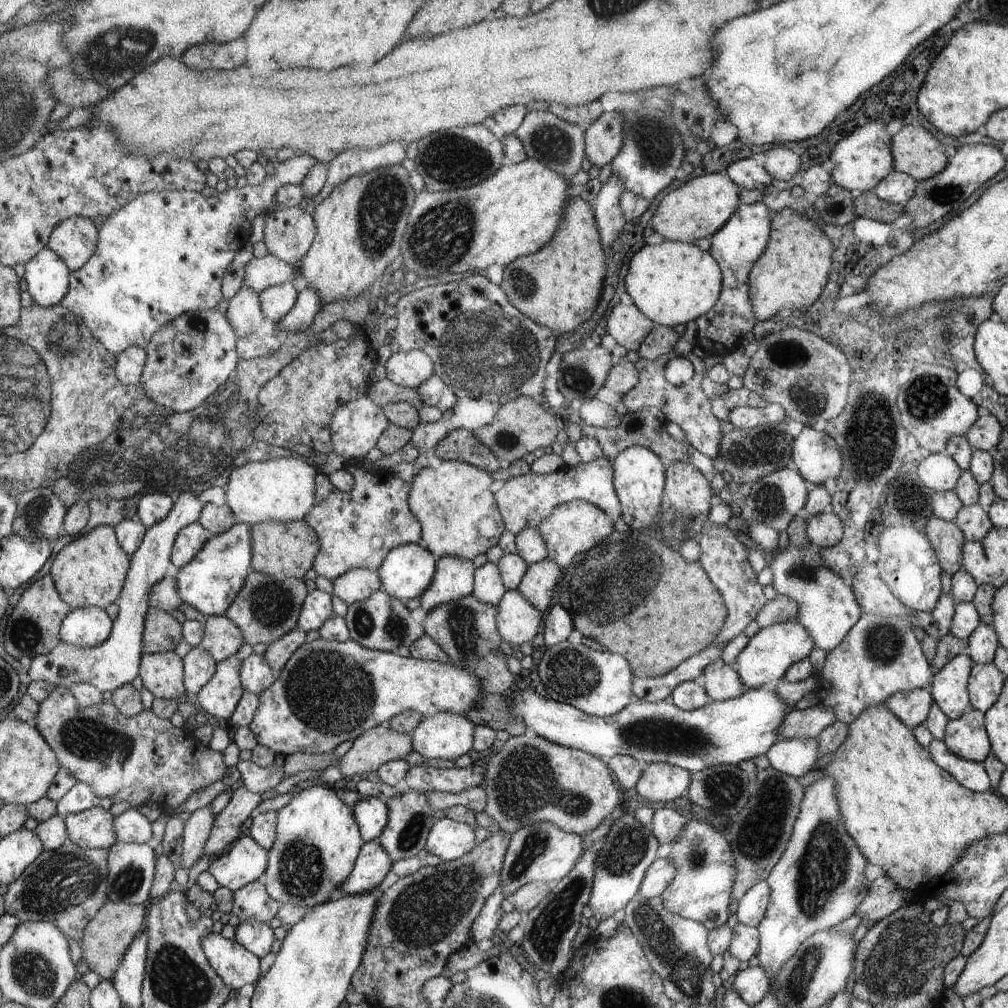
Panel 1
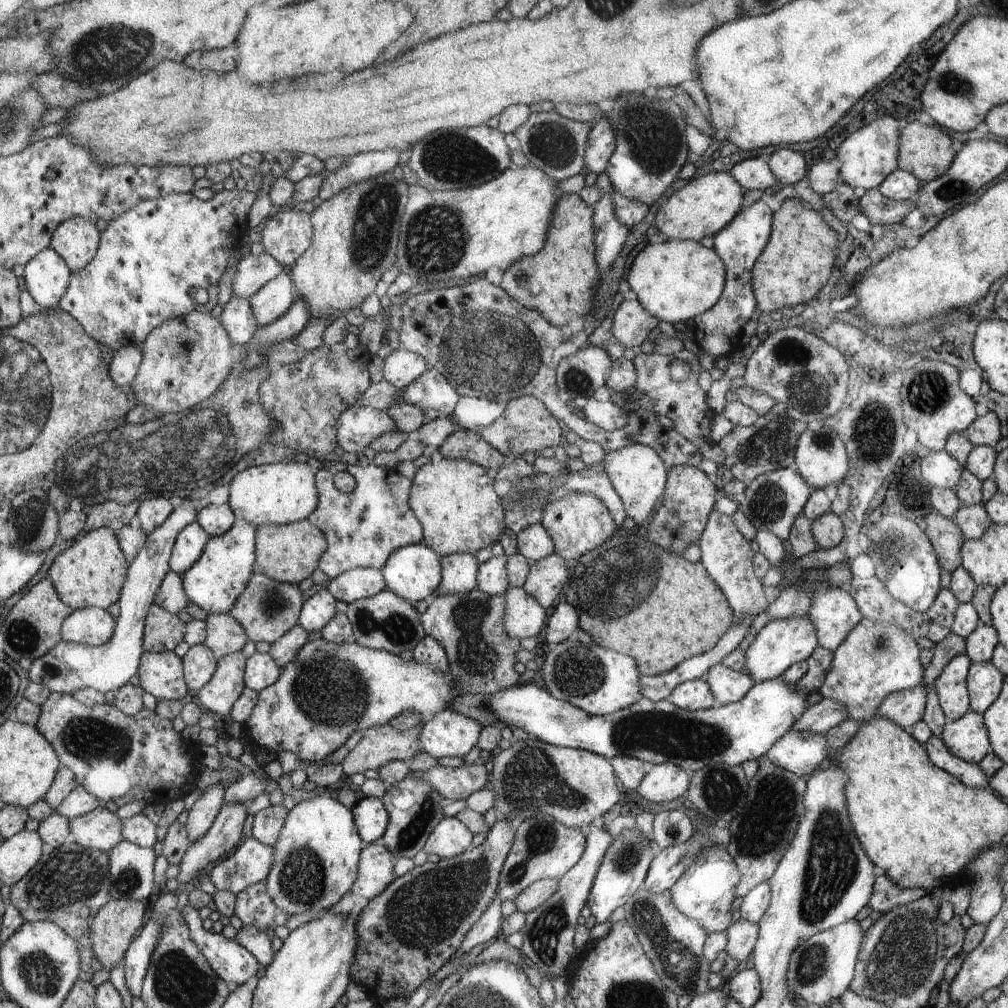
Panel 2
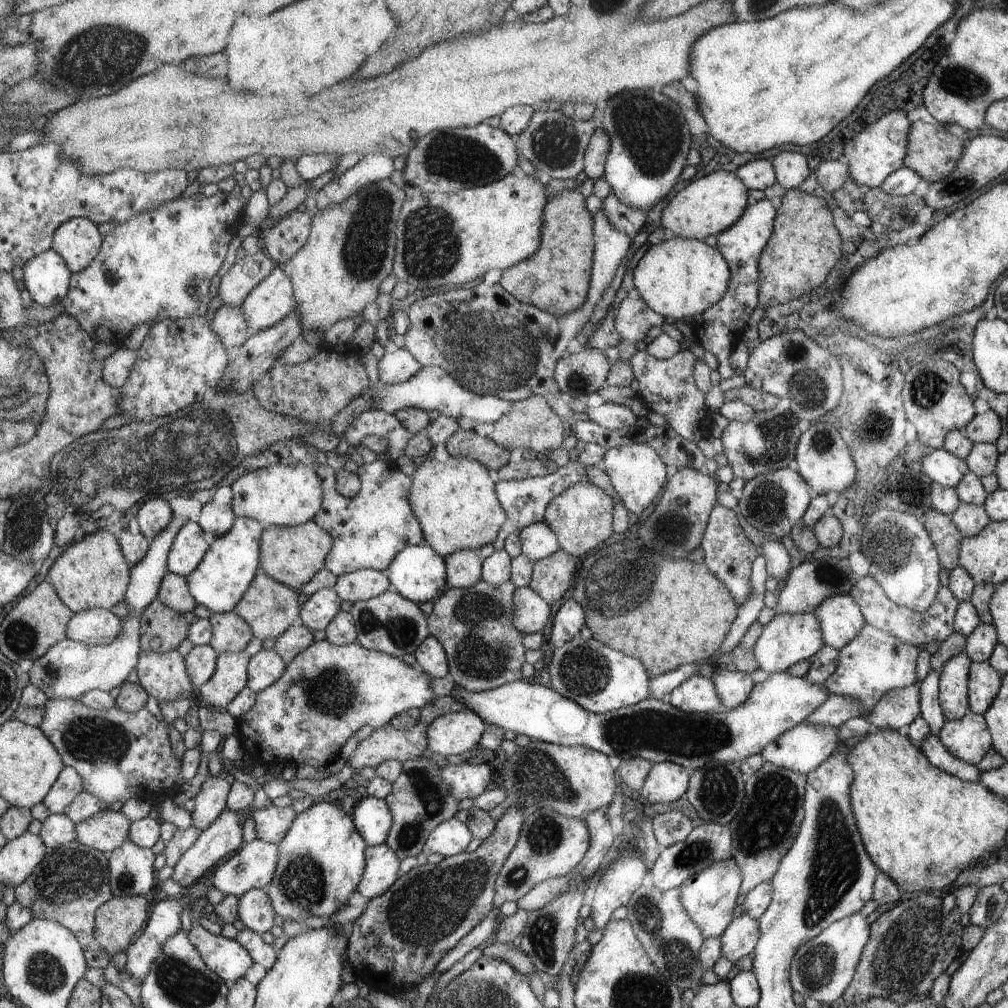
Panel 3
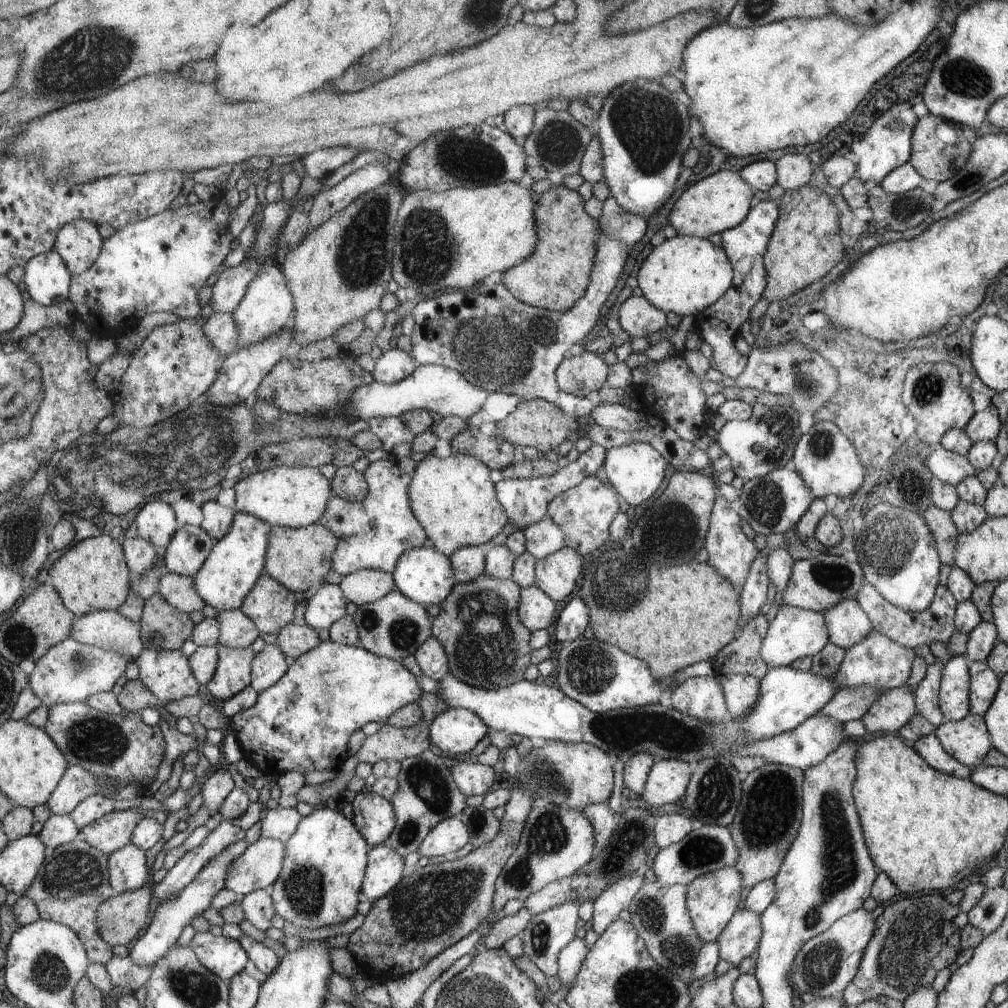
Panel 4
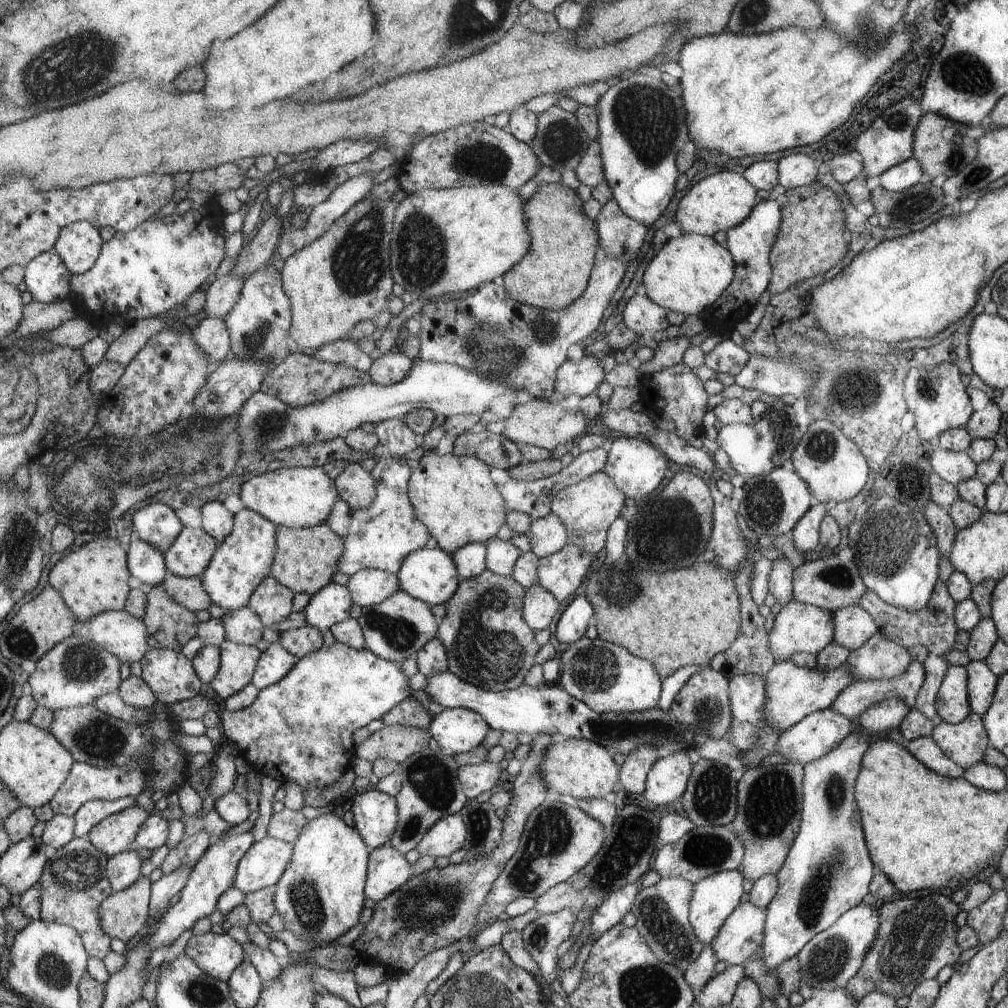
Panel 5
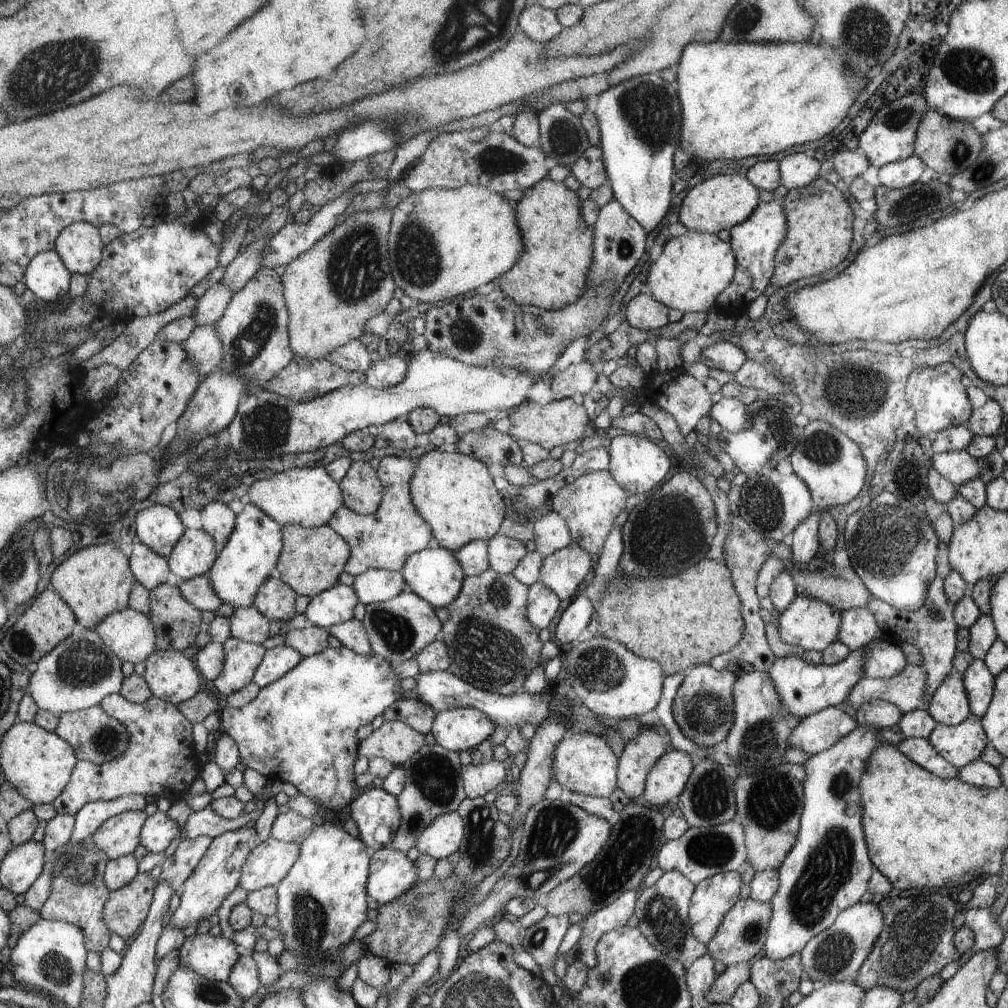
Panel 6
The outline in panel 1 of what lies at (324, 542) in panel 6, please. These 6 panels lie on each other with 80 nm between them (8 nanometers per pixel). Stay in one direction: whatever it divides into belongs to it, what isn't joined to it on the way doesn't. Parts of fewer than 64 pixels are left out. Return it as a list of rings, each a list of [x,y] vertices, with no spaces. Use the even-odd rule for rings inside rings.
[[[304,519],[285,523],[264,521],[250,528],[253,532],[252,571],[283,581],[287,578],[302,579],[313,568],[321,543],[317,531]]]

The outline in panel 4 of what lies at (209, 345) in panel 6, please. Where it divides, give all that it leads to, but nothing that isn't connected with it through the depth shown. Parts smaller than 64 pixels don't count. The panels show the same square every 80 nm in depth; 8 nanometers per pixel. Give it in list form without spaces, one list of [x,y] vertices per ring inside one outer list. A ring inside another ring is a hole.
[[[212,313],[202,330],[220,353],[228,356],[236,350],[239,332],[232,313]]]

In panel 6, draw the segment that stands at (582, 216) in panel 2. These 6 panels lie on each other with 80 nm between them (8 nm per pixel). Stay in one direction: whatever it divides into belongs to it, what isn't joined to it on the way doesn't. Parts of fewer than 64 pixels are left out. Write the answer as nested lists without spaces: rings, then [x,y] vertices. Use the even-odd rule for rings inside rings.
[[[550,178],[527,188],[521,200],[515,203],[525,250],[513,268],[496,282],[518,305],[560,310],[576,302],[583,294],[593,264],[592,228],[584,224],[580,204],[576,192]]]

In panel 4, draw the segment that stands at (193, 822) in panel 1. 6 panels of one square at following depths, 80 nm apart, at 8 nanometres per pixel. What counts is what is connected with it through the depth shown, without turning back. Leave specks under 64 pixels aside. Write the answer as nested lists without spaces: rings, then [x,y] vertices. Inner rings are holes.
[[[222,760],[215,771],[204,782],[199,792],[202,794],[203,805],[209,808],[211,816],[220,812],[221,804],[235,789],[233,780],[235,776],[230,773],[227,766],[228,762]]]

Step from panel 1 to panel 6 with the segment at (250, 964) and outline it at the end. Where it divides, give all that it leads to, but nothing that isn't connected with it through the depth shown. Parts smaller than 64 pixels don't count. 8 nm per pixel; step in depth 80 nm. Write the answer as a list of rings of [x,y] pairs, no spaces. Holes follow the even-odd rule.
[[[196,933],[185,938],[178,956],[180,967],[188,966],[209,981],[228,980],[239,960],[236,946],[230,940],[209,933]]]

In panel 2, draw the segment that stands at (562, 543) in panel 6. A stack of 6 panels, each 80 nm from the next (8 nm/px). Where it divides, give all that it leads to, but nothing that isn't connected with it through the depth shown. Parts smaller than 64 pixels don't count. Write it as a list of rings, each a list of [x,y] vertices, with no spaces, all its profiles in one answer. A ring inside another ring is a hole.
[[[541,522],[528,525],[521,530],[517,534],[517,543],[519,553],[523,554],[530,562],[546,558],[555,552],[554,541]]]

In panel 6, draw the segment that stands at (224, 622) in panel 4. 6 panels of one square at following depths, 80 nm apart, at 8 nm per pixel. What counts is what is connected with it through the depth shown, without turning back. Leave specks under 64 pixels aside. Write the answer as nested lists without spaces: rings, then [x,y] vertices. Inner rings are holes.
[[[254,606],[238,607],[229,619],[232,637],[262,644],[270,636],[270,620]]]

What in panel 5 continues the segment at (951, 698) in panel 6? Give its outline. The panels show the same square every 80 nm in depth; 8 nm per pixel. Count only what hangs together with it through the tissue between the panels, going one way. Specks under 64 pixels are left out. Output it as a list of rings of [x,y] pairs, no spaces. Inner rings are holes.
[[[950,665],[936,697],[938,716],[953,725],[962,722],[971,712],[968,699],[967,670]]]

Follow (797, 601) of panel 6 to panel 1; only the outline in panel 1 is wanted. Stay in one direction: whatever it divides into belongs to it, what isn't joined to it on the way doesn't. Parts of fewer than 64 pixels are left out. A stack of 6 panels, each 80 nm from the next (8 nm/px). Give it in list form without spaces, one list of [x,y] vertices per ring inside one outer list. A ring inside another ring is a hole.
[[[798,621],[774,623],[761,628],[736,659],[736,672],[742,677],[747,689],[771,686],[783,679],[784,673],[797,662],[807,659],[814,650],[815,642],[806,627]]]

